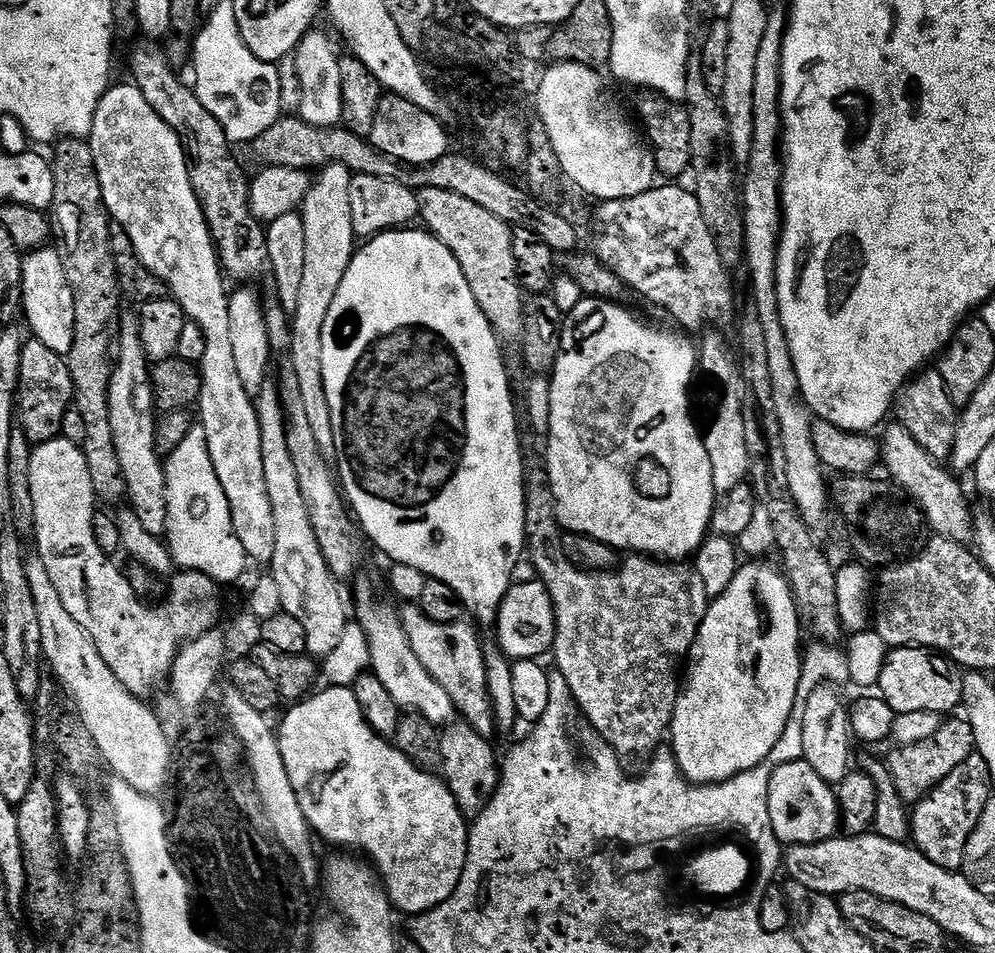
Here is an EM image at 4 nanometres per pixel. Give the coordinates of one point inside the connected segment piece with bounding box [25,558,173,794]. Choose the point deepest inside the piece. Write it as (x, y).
(130, 737)

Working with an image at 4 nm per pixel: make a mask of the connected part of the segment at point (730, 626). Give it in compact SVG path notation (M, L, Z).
M748 562L748 565L745 563L740 566L725 592L709 603L708 613L700 624L700 633L692 643L690 659L686 664L686 682L680 685L680 694L676 698L670 725L670 740L672 736L670 751L675 756L680 772L686 777L689 784L699 784L701 786L720 784L724 780L730 780L738 774L749 772L751 768L756 768L758 765L765 763L768 755L772 752L772 747L775 746L778 738L783 734L784 727L788 725L788 719L794 715L795 708L792 707L796 703L798 704L796 691L800 685L800 662L802 659L800 630L802 631L802 623L796 612L796 603L792 598L792 589L789 588L787 579L777 569L776 572L768 565L768 562Z

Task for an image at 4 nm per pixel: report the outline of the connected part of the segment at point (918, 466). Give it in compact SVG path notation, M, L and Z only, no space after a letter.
M892 422L892 425L884 432L882 464L888 467L889 474L887 475L920 505L927 527L935 535L961 542L972 540L974 512L973 509L968 509L964 492L956 481L959 479L949 471L943 472L940 469L943 467L933 460L930 454L926 454L926 450L922 450L922 446L918 446L918 442L910 438L910 432L898 422Z

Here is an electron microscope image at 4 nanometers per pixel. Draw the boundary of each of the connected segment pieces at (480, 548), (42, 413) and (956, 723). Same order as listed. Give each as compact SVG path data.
M393 230L382 232L378 236L371 237L365 243L368 245L361 252L359 249L353 255L350 266L342 278L342 286L338 286L338 294L334 294L334 302L330 302L330 314L326 314L326 322L322 326L322 378L326 386L326 402L330 402L330 418L334 422L334 442L336 443L334 468L338 473L338 484L342 489L342 496L348 508L354 513L363 535L365 537L368 535L389 556L389 561L405 564L406 566L414 566L414 570L421 572L424 577L437 580L438 582L446 582L446 586L450 586L450 590L454 590L458 594L458 598L465 606L467 615L469 617L473 616L471 619L477 625L488 624L488 626L492 626L495 625L496 615L500 613L502 602L506 598L509 588L514 583L512 575L516 572L516 563L519 562L520 556L522 560L526 552L526 537L524 534L526 530L526 506L524 505L526 455L524 456L523 450L520 449L520 428L516 425L516 404L512 401L512 388L508 385L508 368L504 365L503 354L500 353L502 341L497 336L496 331L490 326L490 322L486 318L484 311L478 306L478 302L470 290L470 282L466 282L466 274L462 274L462 266L458 266L458 258L454 258L454 254L450 250L446 250L446 246L442 246L442 242L438 242L438 238L433 236L431 232L427 230L419 230L420 232L412 231Z
M25 339L21 350L18 428L26 434L28 443L35 446L57 439L63 433L60 431L64 428L64 419L73 404L74 393L67 359L44 346L38 339Z
M948 718L943 721L938 734L930 734L923 742L914 742L897 747L886 758L890 778L897 788L897 793L905 802L921 800L934 786L941 784L944 779L956 769L966 758L973 755L976 743L968 721L963 718Z

